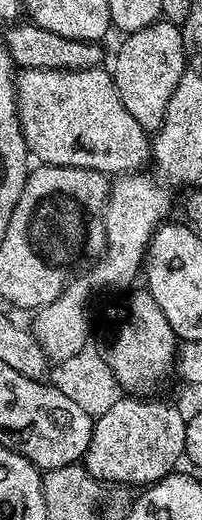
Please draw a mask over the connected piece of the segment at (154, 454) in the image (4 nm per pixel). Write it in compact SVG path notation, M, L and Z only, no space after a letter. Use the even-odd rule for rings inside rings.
M126 396L99 415L83 466L96 480L109 485L143 487L172 474L186 447L186 416L175 406L145 397Z

